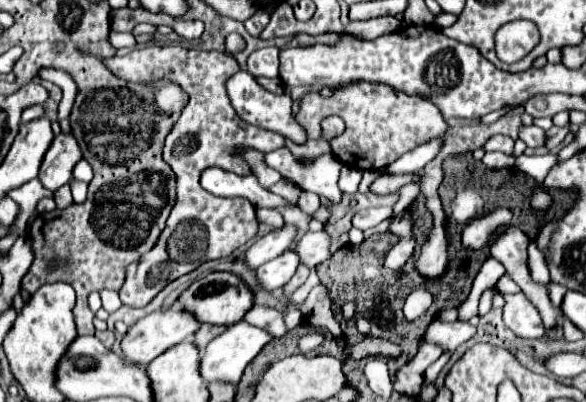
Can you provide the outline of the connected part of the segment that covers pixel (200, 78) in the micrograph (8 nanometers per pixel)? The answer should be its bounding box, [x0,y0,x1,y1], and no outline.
[107,45,285,307]

